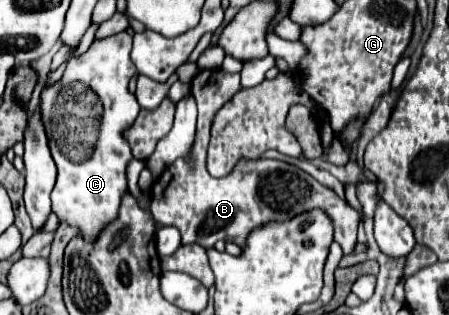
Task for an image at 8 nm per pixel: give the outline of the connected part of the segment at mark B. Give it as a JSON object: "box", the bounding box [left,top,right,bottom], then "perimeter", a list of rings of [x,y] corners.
{"box":[151,70,361,288],"perimeter":[[[203,70],[191,82],[191,94],[197,100],[199,118],[197,118],[197,142],[193,144],[193,162],[175,160],[163,174],[157,184],[151,188],[151,212],[157,222],[165,226],[175,226],[181,232],[181,246],[173,256],[161,258],[163,270],[185,272],[199,280],[205,288],[213,286],[213,272],[209,265],[206,250],[215,246],[217,240],[233,242],[239,248],[247,246],[247,238],[255,228],[261,228],[269,222],[285,222],[295,218],[301,212],[313,208],[323,210],[335,228],[335,242],[341,244],[345,254],[351,254],[357,244],[357,226],[361,216],[345,200],[341,200],[333,190],[319,184],[307,172],[301,172],[297,166],[289,166],[281,160],[255,158],[255,162],[241,160],[233,172],[225,178],[213,178],[207,172],[207,146],[211,136],[211,124],[215,114],[241,90],[239,74],[225,74],[221,70]]]}

